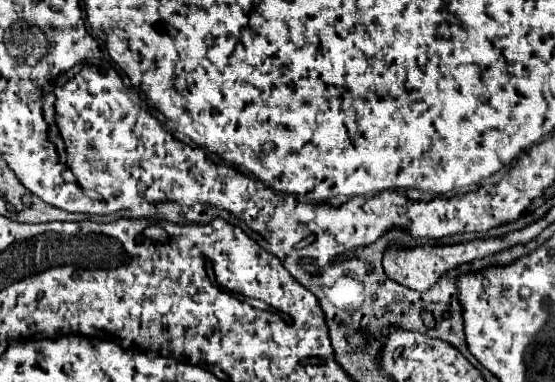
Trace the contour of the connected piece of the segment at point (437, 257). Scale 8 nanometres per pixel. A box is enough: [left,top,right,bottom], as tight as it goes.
[384,236,518,292]

